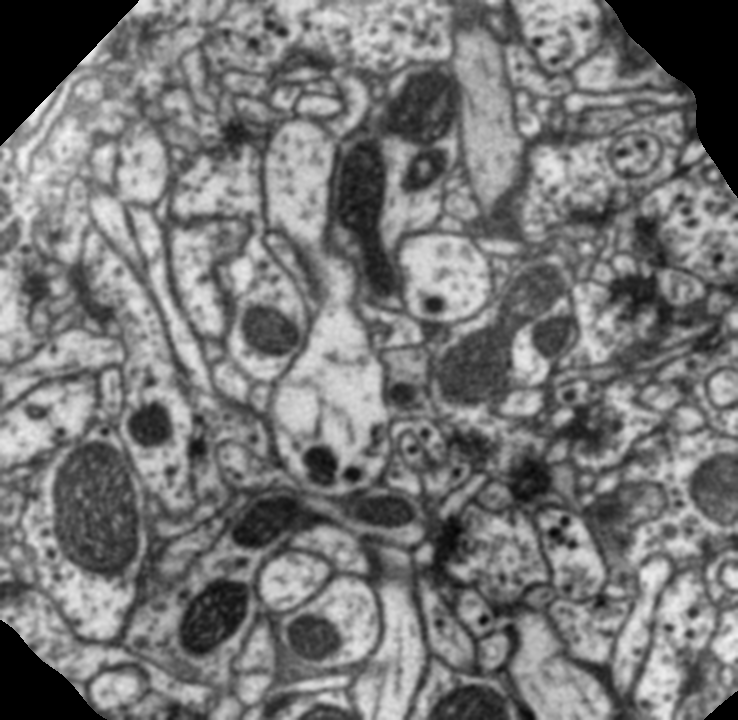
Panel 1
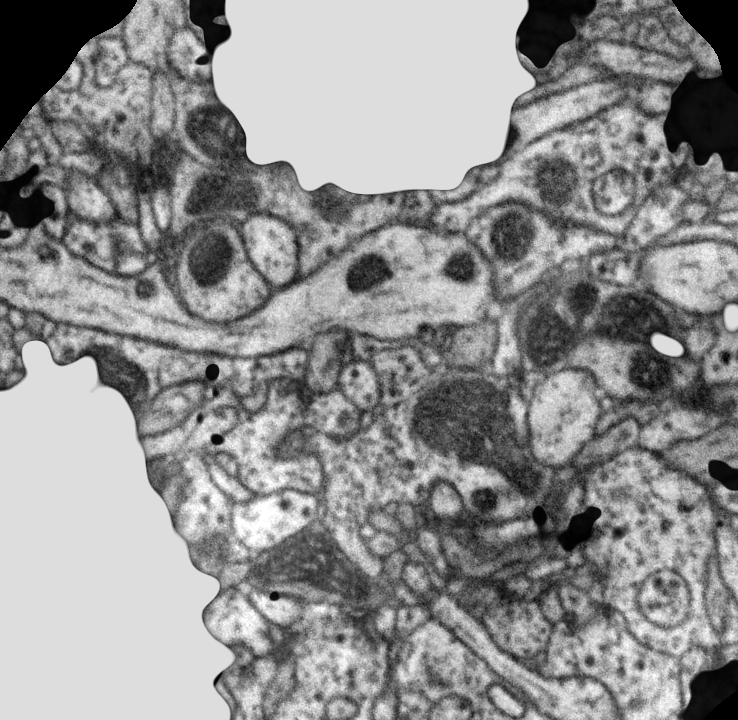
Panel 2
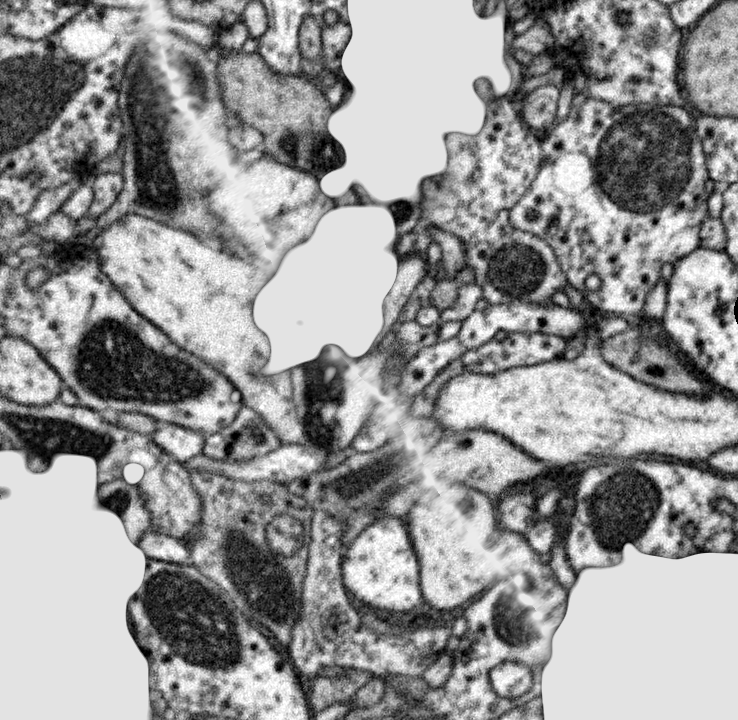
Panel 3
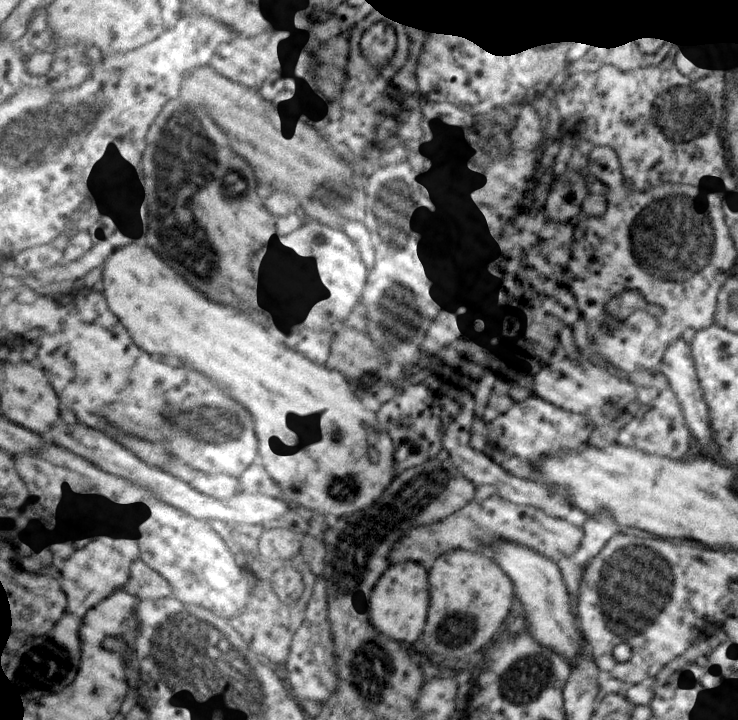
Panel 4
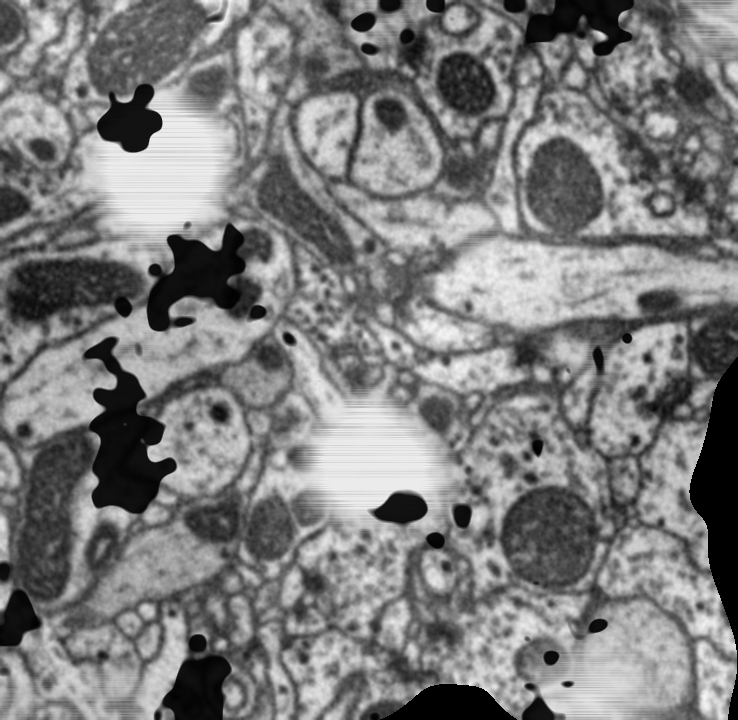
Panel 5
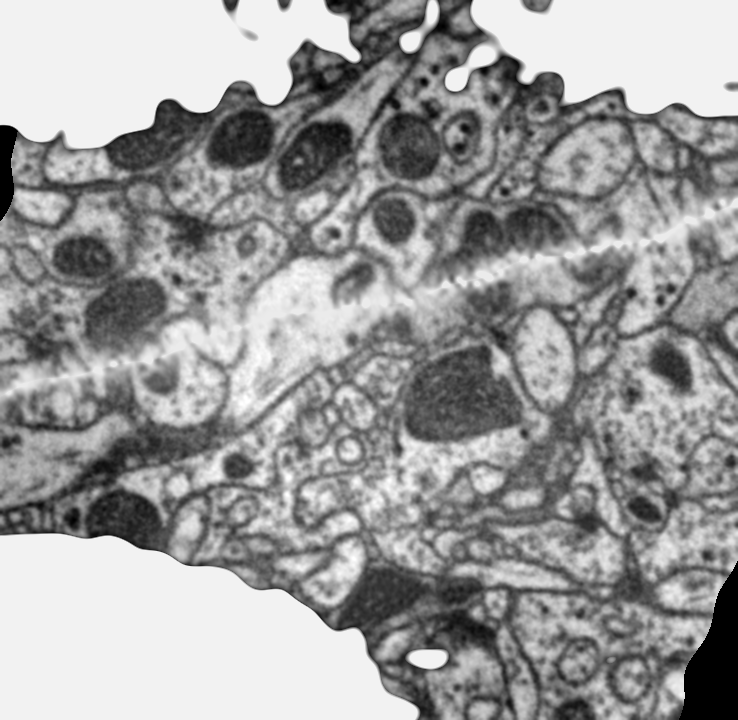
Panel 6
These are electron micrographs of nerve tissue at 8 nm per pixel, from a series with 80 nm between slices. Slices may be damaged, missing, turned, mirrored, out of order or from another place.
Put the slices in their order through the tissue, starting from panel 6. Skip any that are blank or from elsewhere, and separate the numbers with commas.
6, 2, 1, 4, 5, 3

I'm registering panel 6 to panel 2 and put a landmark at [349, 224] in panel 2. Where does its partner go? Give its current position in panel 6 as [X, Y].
[247, 282]

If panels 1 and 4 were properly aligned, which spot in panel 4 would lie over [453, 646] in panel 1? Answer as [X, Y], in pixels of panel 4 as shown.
[569, 540]

